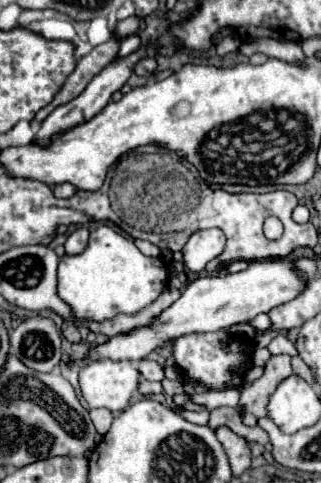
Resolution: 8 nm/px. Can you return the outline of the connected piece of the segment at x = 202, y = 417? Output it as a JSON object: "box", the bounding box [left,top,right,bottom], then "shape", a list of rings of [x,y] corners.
{"box":[177,408,209,426],"shape":[[[177,408],[177,412],[179,412],[185,420],[193,422],[193,424],[201,424],[201,426],[205,426],[205,424],[209,422],[209,410],[201,410],[201,412],[187,412],[187,410],[183,410],[183,408]]]}

